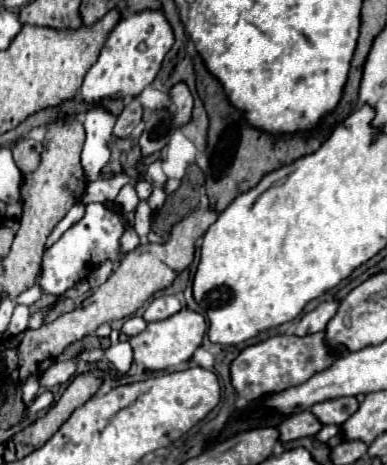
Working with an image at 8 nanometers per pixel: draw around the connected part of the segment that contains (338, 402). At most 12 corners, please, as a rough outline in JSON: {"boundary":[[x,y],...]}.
{"boundary":[[354,396],[314,404],[322,424],[344,424],[358,410]]}

